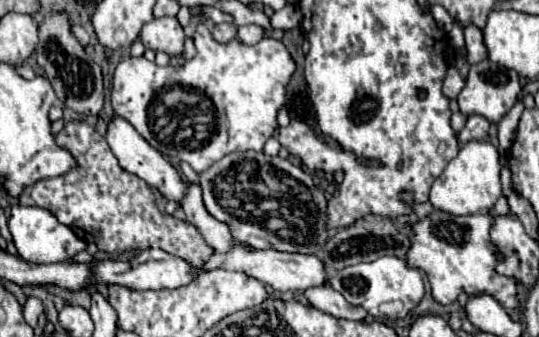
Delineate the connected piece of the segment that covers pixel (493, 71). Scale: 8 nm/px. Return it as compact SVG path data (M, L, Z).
M484 60L480 64L472 64L468 78L466 78L466 86L464 90L458 94L458 104L460 104L460 112L464 116L470 114L482 114L486 116L490 122L498 122L516 102L518 94L520 94L520 76L504 66L498 66L490 60Z

